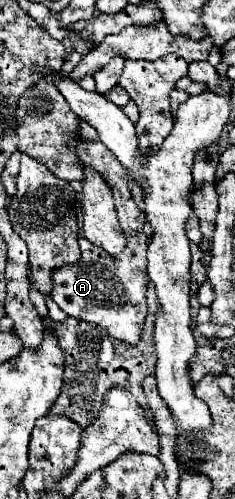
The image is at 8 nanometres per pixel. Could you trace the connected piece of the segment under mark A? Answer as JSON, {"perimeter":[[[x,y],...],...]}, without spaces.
{"perimeter":[[[80,120],[80,136],[76,144],[76,154],[84,164],[94,166],[94,170],[102,176],[102,180],[110,186],[114,204],[118,210],[120,228],[128,240],[124,252],[120,256],[108,256],[102,248],[90,244],[84,236],[80,236],[80,262],[66,264],[66,268],[56,268],[52,272],[52,300],[68,314],[78,320],[86,320],[102,326],[112,338],[136,344],[142,334],[142,324],[146,318],[146,290],[148,290],[148,272],[146,272],[146,234],[142,230],[146,216],[138,210],[132,194],[128,190],[126,168],[116,160],[116,156],[100,144],[94,128]]]}

